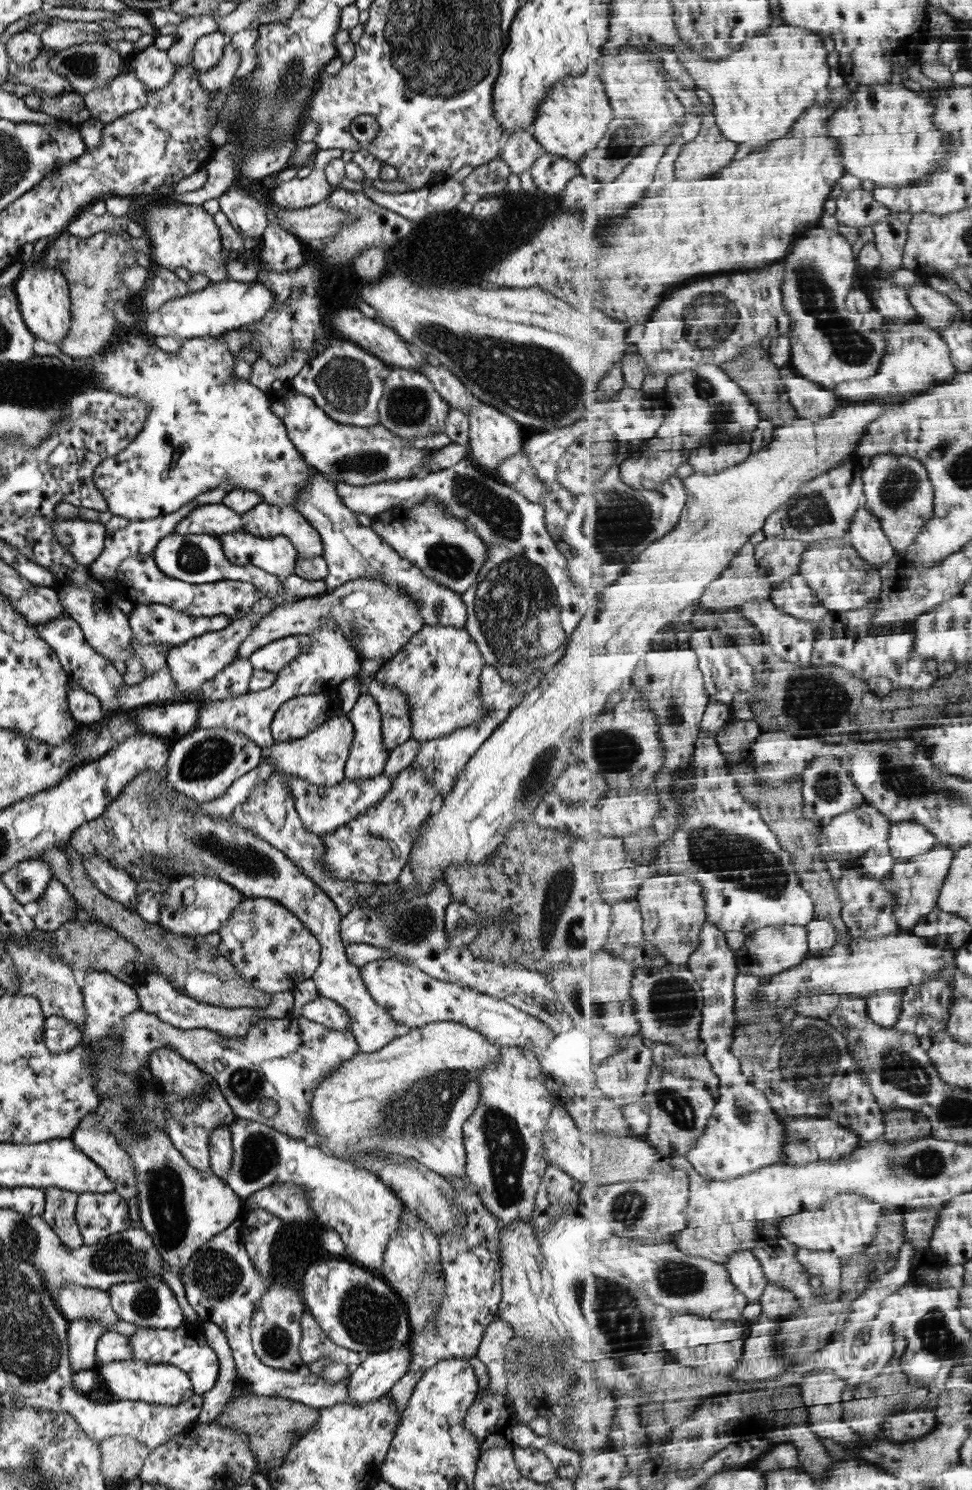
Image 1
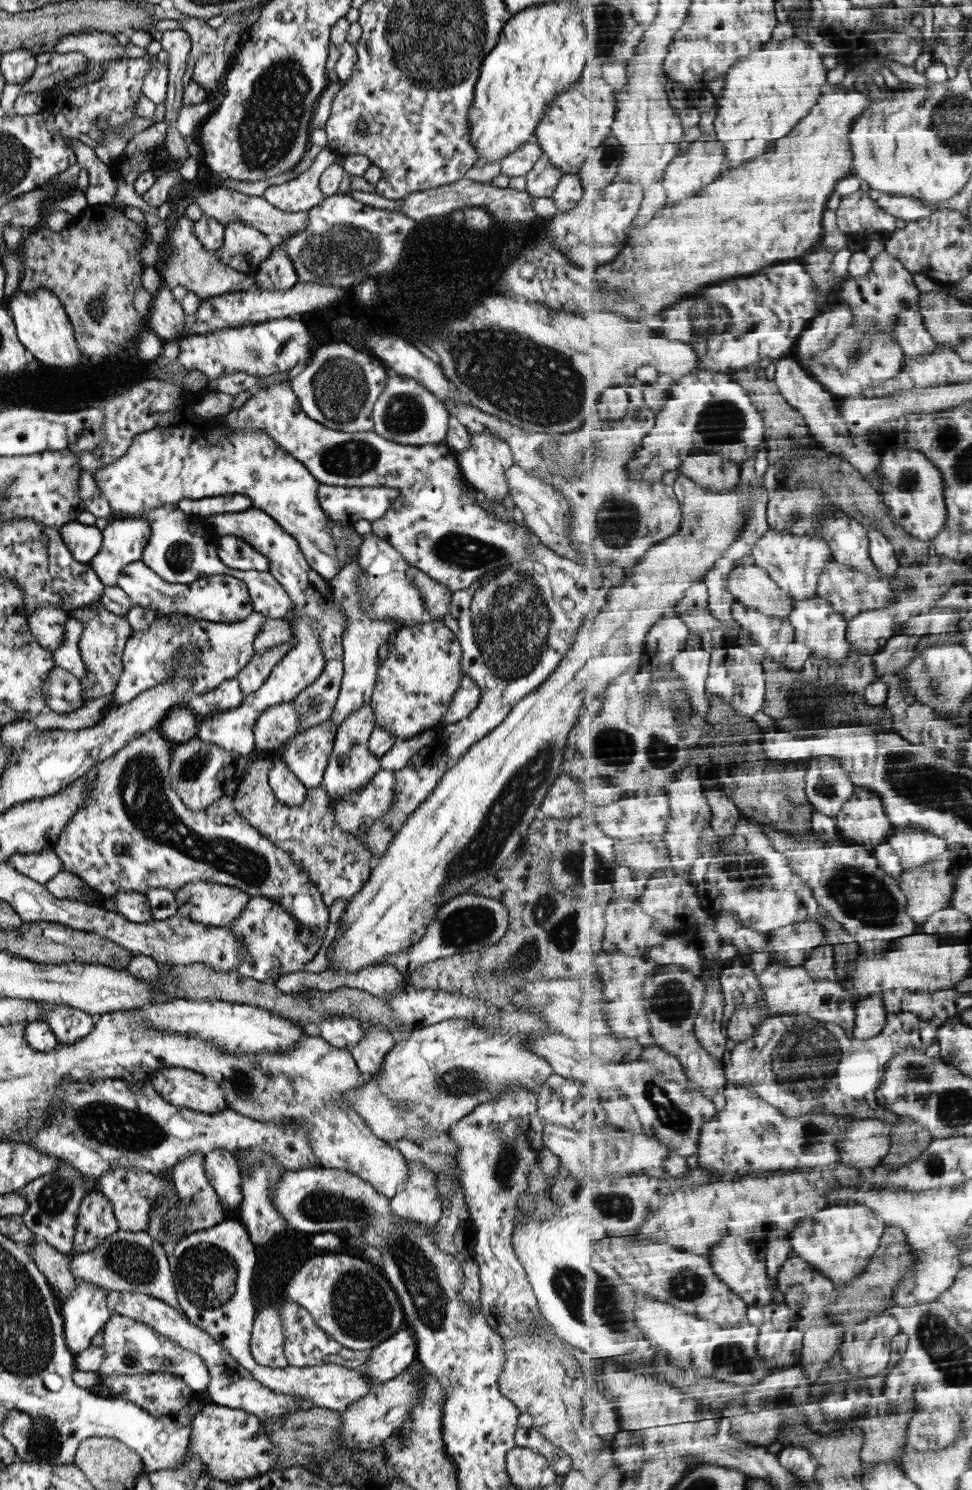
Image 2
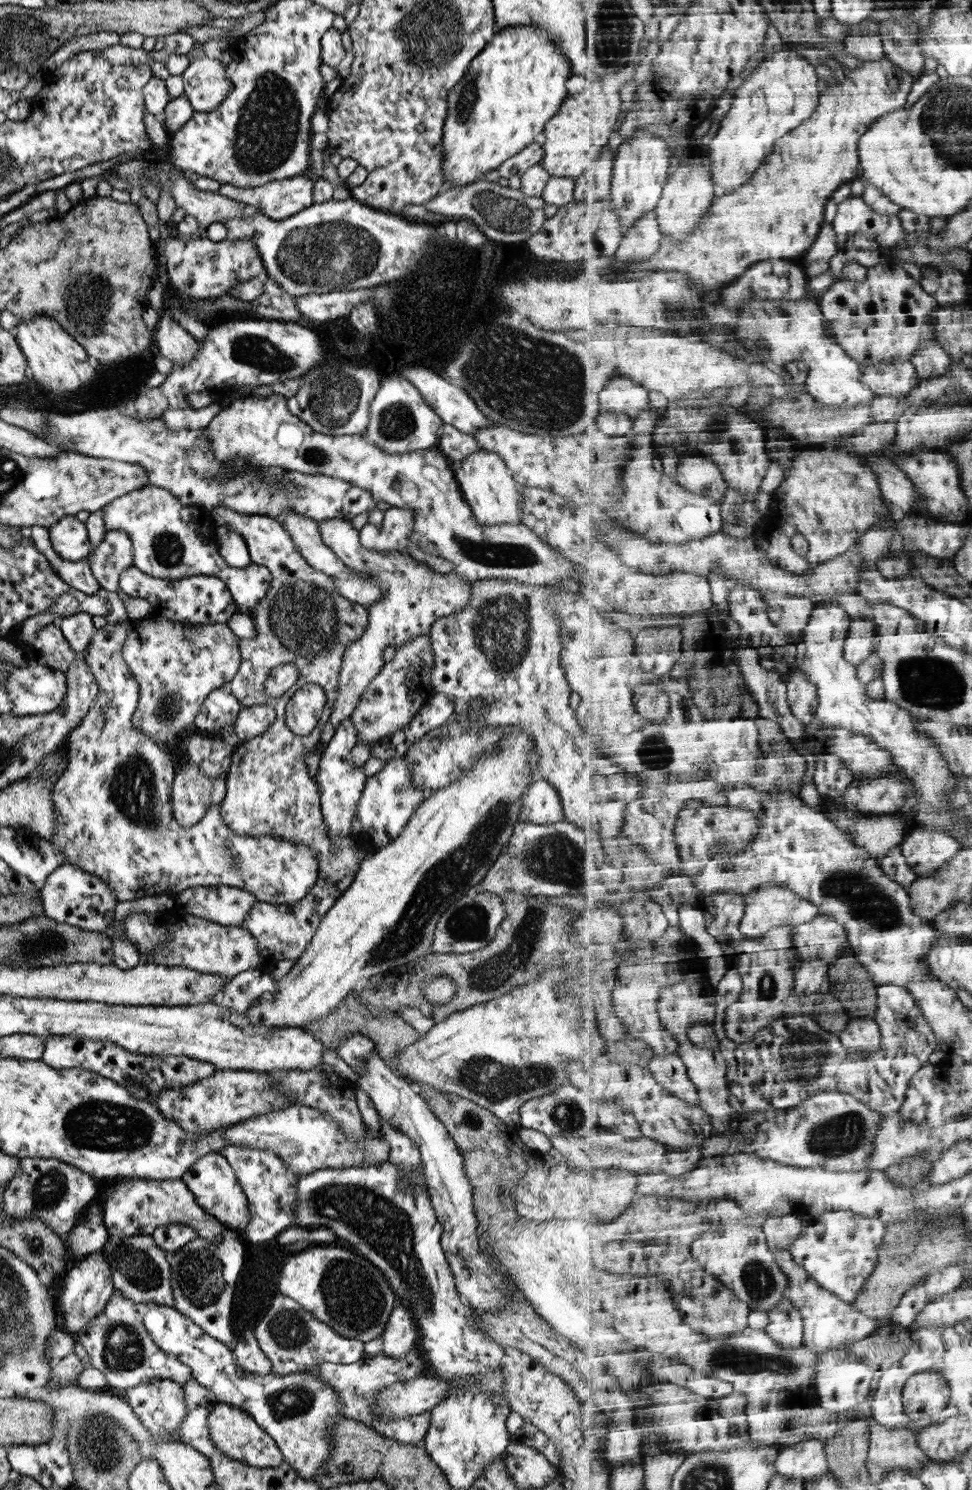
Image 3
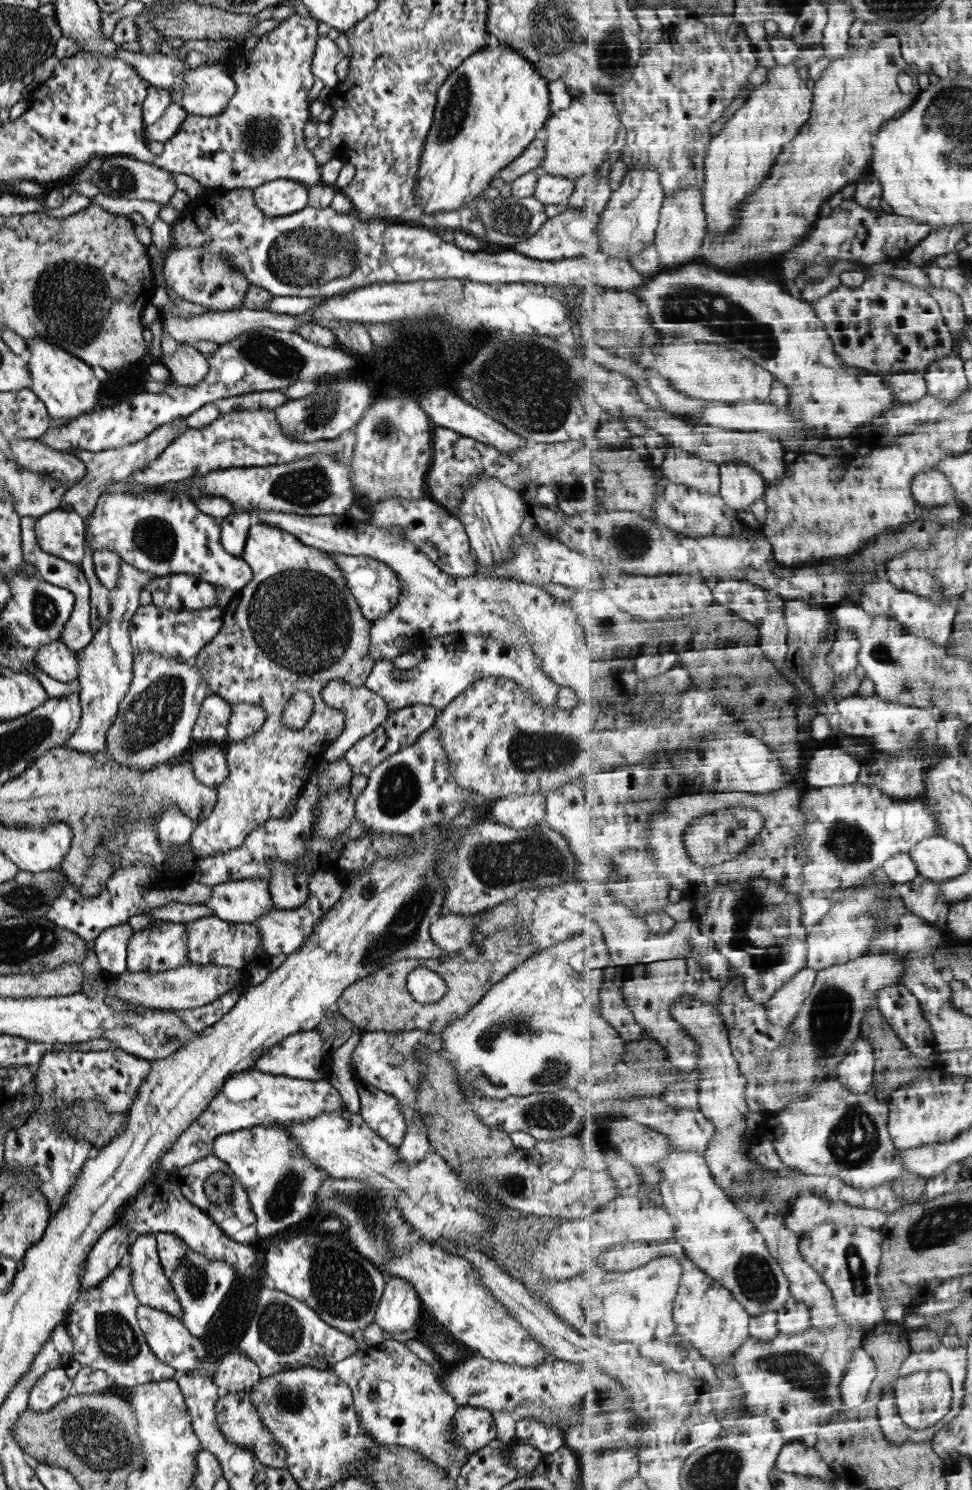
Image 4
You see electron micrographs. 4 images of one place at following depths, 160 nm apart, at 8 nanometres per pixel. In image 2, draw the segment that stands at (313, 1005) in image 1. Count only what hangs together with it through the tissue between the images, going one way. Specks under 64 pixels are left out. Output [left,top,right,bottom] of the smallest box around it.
[318,1018,364,1051]

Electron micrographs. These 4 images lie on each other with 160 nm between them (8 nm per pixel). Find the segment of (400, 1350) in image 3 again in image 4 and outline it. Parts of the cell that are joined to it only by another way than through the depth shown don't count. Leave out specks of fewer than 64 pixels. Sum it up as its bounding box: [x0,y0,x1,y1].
[374,1278,421,1339]

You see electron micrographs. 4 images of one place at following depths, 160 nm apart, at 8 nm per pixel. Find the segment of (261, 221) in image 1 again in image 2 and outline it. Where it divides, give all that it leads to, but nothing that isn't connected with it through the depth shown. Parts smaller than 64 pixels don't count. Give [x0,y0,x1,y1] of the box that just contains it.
[213,222,272,273]

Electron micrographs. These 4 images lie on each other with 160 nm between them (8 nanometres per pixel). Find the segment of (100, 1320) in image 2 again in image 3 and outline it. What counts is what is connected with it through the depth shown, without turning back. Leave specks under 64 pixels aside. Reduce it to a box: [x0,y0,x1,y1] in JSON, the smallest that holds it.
[55,1252,113,1339]

